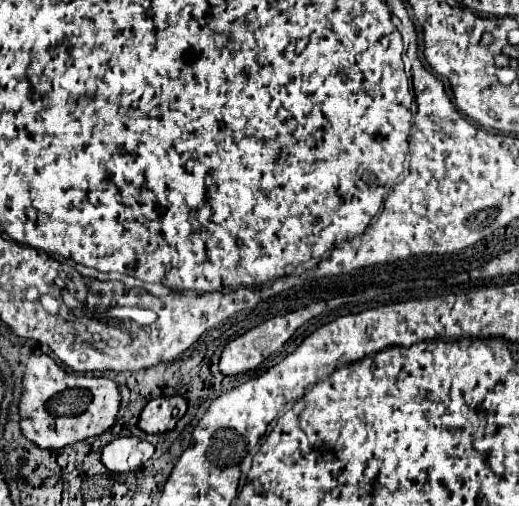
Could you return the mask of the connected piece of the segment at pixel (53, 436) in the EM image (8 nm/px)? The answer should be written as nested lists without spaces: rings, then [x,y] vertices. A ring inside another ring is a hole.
[[[33,353],[23,373],[23,393],[19,399],[19,417],[21,417],[19,425],[23,435],[35,445],[39,445],[41,449],[49,449],[49,451],[63,449],[67,445],[105,433],[115,423],[119,403],[121,403],[121,397],[115,381],[107,377],[93,377],[93,375],[71,375],[65,369],[61,369],[49,355]],[[73,389],[75,391],[85,389],[87,399],[63,397],[57,401],[55,395],[61,395],[63,391],[65,395],[69,395],[67,391],[73,391]],[[53,403],[55,405],[61,403],[61,409],[65,411],[55,411]]]

